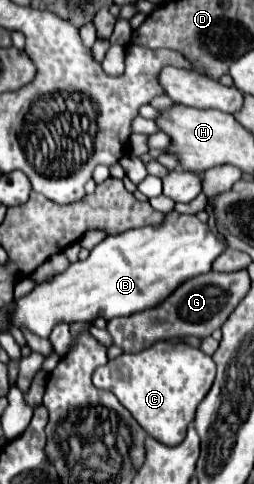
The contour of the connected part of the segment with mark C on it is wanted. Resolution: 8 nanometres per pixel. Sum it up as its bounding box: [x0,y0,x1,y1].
[92,341,216,445]

